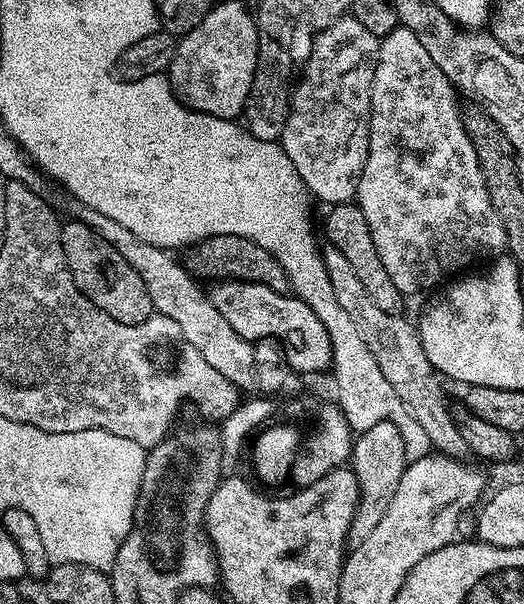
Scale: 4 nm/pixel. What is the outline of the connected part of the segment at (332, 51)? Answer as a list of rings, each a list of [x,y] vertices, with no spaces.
[[[337,19],[313,40],[309,58],[303,64],[303,74],[296,80],[291,91],[289,116],[283,125],[279,142],[287,157],[291,157],[291,165],[295,165],[299,177],[304,181],[305,190],[314,200],[322,199],[325,205],[347,203],[357,198],[359,177],[363,173],[369,152],[369,106],[378,42],[379,39],[368,32],[357,19]]]

